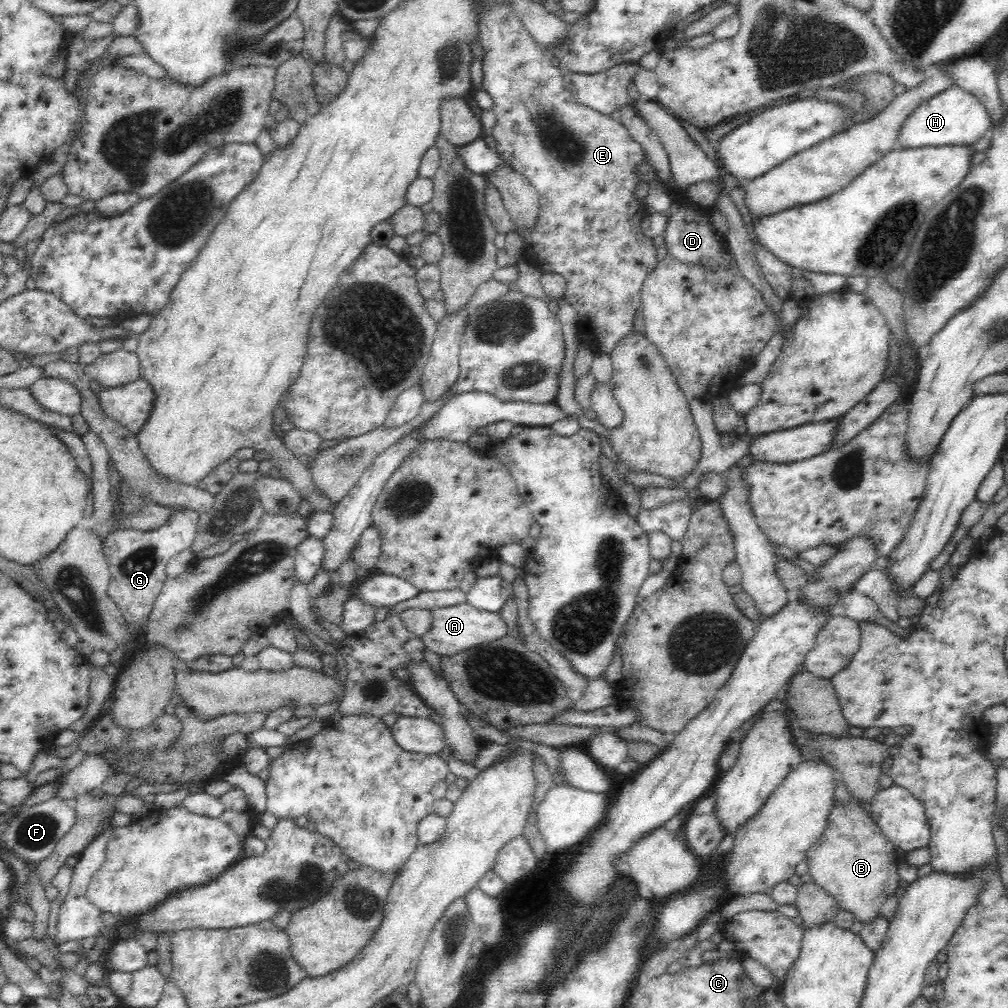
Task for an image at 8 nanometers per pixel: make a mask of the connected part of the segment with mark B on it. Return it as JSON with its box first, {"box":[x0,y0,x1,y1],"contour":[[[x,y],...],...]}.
{"box":[805,799,899,924],"contour":[[[850,799],[843,805],[834,802],[824,833],[808,849],[805,860],[813,883],[832,895],[841,910],[866,924],[876,920],[886,898],[899,886],[898,855],[878,824]]]}

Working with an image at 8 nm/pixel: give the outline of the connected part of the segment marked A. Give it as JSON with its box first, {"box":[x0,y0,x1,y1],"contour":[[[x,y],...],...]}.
{"box":[421,601,508,656],"contour":[[[468,601],[454,606],[431,608],[432,622],[421,636],[425,647],[442,656],[452,656],[462,650],[502,638],[508,634],[506,623],[499,613],[480,610]]]}

